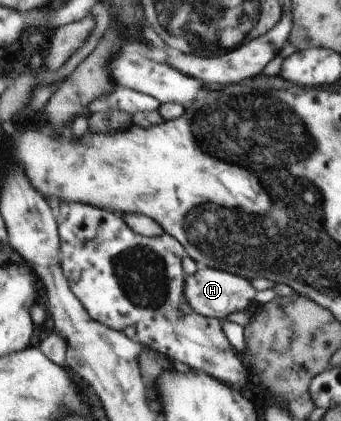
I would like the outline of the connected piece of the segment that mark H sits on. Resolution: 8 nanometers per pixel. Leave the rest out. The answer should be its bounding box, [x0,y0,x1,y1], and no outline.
[182,267,256,320]

